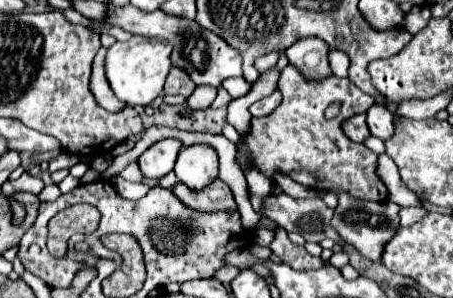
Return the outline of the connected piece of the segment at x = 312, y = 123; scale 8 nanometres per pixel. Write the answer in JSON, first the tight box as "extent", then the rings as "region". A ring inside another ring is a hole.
{"extent":[240,66,388,202],"region":[[[290,66],[282,70],[278,90],[282,92],[280,106],[264,118],[254,118],[252,134],[242,138],[240,146],[252,154],[260,172],[268,178],[272,178],[274,172],[284,172],[308,188],[340,188],[360,200],[384,202],[388,198],[388,190],[376,174],[378,156],[364,144],[348,140],[342,132],[342,122],[354,114],[366,112],[374,100],[358,90],[348,78],[330,76],[324,78],[324,82],[304,82]],[[334,102],[340,104],[340,114],[328,120],[324,110]]]}

